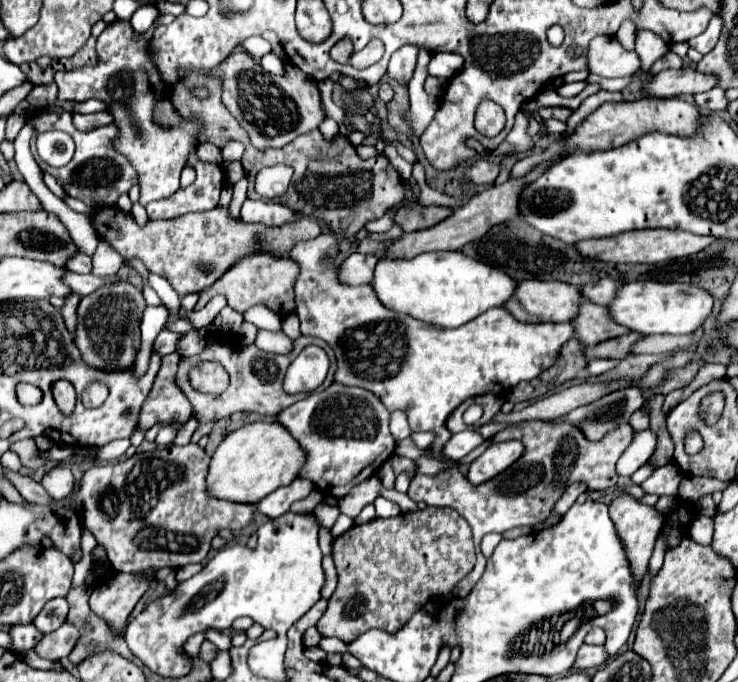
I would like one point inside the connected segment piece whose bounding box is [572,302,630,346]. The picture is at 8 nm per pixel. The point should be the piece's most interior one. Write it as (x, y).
(592, 326)

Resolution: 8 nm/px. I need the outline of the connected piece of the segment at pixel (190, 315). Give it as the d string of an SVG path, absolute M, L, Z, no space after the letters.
M216 296L216 298L212 298L212 302L208 302L206 308L202 308L202 310L198 310L198 312L184 312L184 310L182 310L182 318L186 318L188 322L192 322L192 326L198 330L198 328L202 328L202 326L212 324L214 318L218 316L218 312L220 312L224 306L226 306L224 296Z

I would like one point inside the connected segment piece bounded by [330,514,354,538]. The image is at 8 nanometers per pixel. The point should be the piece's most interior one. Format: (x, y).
(343, 523)

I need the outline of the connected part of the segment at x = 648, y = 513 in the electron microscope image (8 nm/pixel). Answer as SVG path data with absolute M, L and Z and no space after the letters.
M616 496L610 502L610 516L624 542L632 572L642 580L652 556L654 540L662 530L662 514L658 514L654 506L638 502L634 496Z

